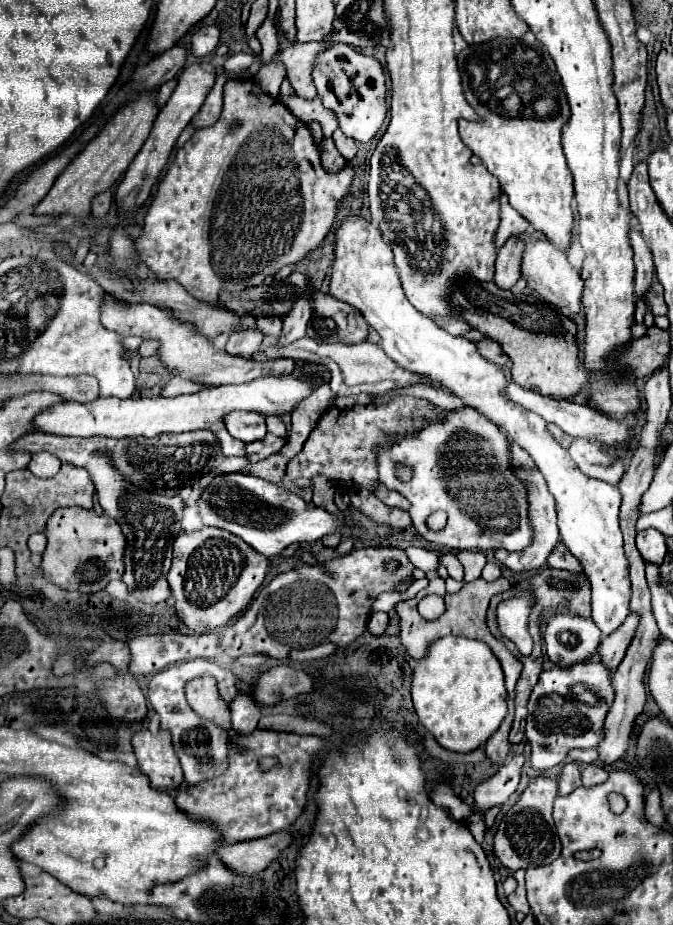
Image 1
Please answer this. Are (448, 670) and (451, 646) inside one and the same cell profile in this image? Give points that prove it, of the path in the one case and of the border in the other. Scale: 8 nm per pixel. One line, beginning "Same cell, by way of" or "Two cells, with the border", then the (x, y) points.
Same cell, by way of (453, 666)

